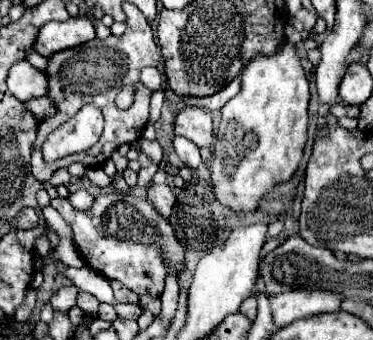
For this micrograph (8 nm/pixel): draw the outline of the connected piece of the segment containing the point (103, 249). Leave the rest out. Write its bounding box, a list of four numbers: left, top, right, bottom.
[51,192,185,298]

